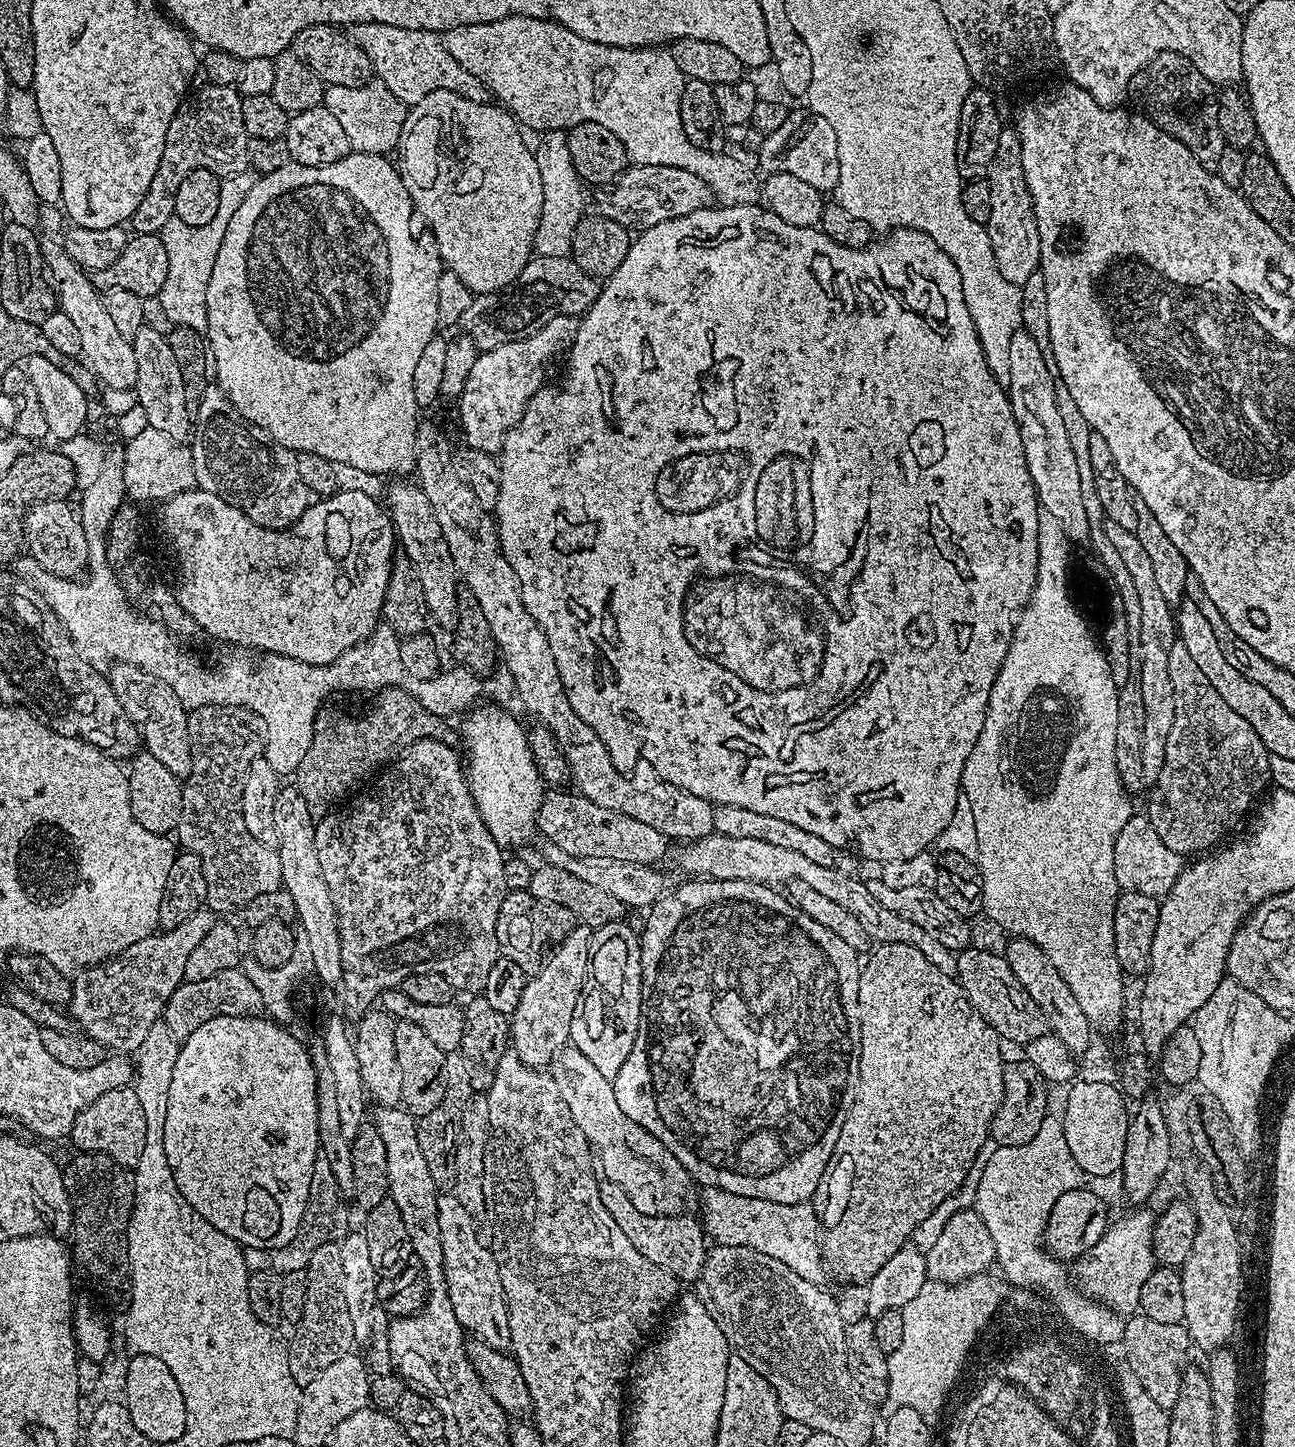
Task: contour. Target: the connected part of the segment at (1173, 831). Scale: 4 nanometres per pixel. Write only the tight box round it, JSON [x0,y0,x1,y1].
[1146,643,1270,854]

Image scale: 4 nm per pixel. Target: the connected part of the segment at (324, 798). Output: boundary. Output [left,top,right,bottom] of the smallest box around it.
[294,687,445,814]

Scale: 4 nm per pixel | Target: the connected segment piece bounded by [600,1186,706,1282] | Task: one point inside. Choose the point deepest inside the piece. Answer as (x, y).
(676, 1243)

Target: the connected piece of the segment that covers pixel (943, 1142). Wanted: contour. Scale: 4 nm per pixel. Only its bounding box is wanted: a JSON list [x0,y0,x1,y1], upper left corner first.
[818,943,1006,1286]

